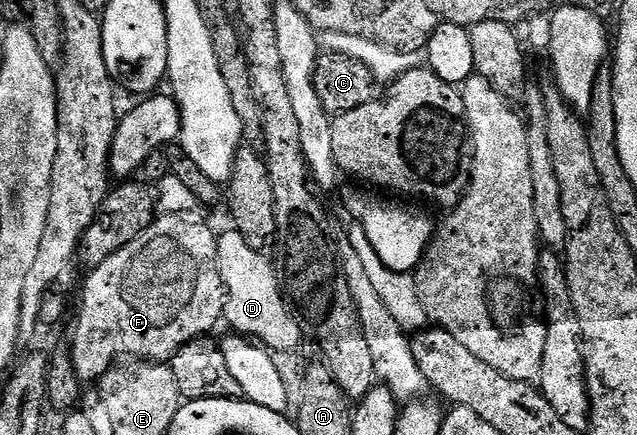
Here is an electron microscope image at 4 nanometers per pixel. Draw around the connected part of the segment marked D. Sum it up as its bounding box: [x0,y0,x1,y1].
[217,231,305,353]

